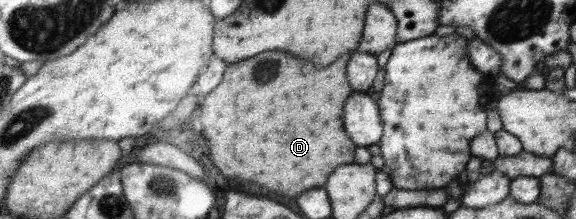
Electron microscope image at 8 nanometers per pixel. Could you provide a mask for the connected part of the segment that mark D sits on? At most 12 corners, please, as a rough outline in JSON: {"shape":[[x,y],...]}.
{"shape":[[270,50],[203,100],[221,174],[297,196],[354,162],[346,66]]}

